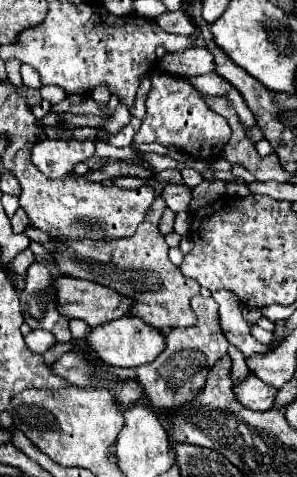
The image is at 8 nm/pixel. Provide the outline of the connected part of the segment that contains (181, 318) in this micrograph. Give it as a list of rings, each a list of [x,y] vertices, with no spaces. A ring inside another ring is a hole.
[[[156,196],[152,206],[146,212],[146,220],[138,226],[138,232],[130,238],[54,238],[48,232],[42,232],[34,226],[26,226],[24,234],[42,244],[46,252],[52,254],[54,264],[60,274],[92,280],[114,288],[124,298],[130,298],[134,304],[130,308],[132,316],[142,318],[156,330],[168,330],[178,326],[194,324],[194,312],[190,312],[190,296],[200,292],[200,284],[182,276],[178,268],[168,260],[168,244],[158,232],[158,220],[164,212],[162,196]]]

